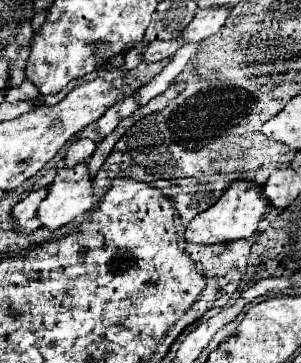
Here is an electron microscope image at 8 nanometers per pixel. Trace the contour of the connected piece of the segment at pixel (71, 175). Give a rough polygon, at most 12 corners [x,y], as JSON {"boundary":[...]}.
{"boundary":[[88,161],[58,169],[38,209],[58,229],[92,209]]}

